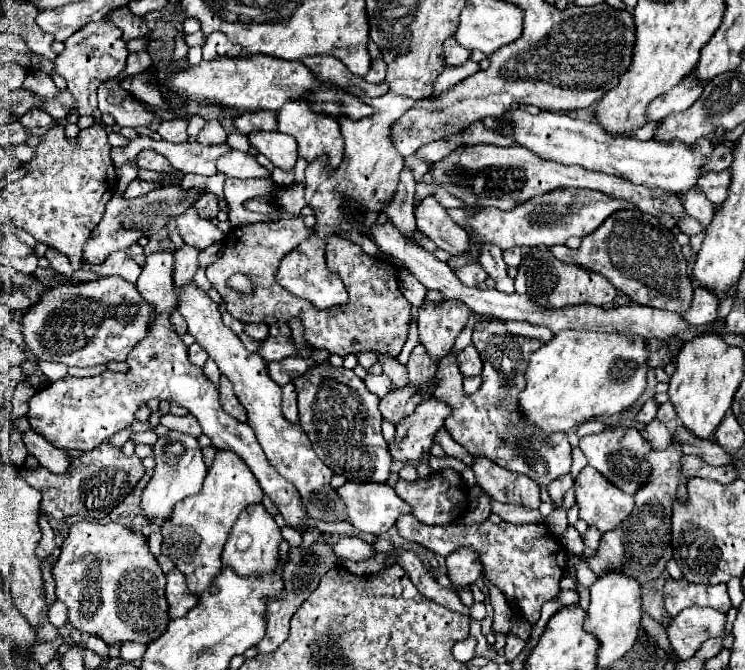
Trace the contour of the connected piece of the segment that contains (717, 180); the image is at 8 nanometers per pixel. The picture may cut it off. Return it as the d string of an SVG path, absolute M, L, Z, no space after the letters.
M729 169L721 173L707 173L697 181L697 185L703 189L703 193L713 205L721 205L729 191Z

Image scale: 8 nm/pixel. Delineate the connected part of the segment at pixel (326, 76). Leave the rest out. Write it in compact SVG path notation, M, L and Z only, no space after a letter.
M317 55L317 57L303 57L301 59L305 67L317 75L317 81L323 81L325 85L337 85L339 89L345 89L347 93L357 93L359 97L379 97L387 93L387 83L367 83L363 77L357 77L337 61L337 57L329 55Z

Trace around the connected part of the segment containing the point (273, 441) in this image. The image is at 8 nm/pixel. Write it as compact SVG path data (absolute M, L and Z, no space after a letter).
M193 281L189 285L181 285L179 289L179 303L177 311L187 321L189 333L197 339L197 343L209 353L209 357L217 363L219 371L231 381L235 395L239 397L241 405L247 409L249 425L255 429L257 439L269 459L269 463L287 479L291 481L297 491L301 493L301 501L305 511L313 521L345 521L345 507L341 505L341 497L331 487L333 469L329 469L311 449L309 437L299 425L289 423L281 413L281 387L271 381L265 369L265 359L257 353L249 353L241 339L221 323L221 315L217 311L217 303L209 299L205 291L201 291Z

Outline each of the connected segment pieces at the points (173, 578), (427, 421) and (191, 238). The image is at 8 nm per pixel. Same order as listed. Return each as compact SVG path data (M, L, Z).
M173 569L169 573L165 597L169 601L169 621L173 621L177 617L185 617L185 613L189 613L189 609L193 609L197 605L197 599L187 589L185 577L177 569Z
M429 399L421 403L413 415L397 425L397 441L389 445L393 459L413 461L421 459L433 445L435 433L443 427L451 407L441 399Z
M195 201L177 217L177 229L183 241L197 249L207 249L209 245L223 239L223 233L199 215L199 211L195 209Z

